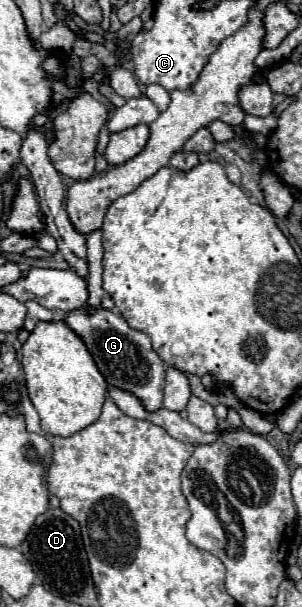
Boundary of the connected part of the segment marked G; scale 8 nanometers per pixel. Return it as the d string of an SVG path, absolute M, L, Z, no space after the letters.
M99 308L93 314L87 314L85 310L77 310L77 312L69 312L65 316L65 322L69 324L69 328L73 328L73 332L77 332L83 338L83 342L87 344L89 352L97 362L99 372L105 376L109 386L135 394L151 412L161 408L165 366L163 360L151 348L151 340L147 334L129 328L117 310Z

